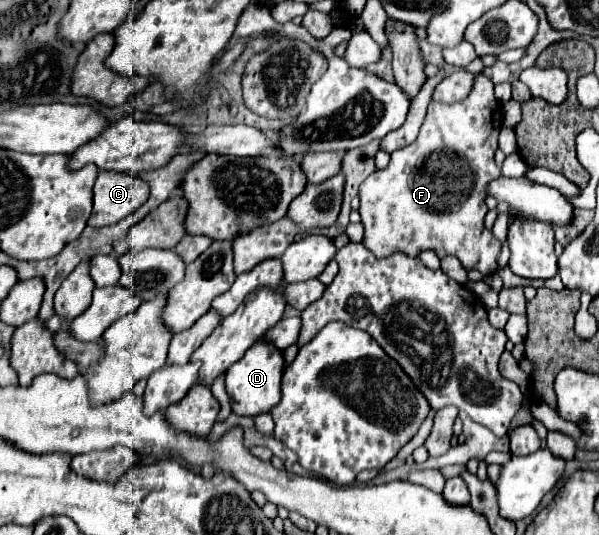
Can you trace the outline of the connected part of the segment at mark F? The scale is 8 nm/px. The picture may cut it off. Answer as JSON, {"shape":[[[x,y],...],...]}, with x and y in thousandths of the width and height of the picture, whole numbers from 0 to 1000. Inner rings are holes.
{"shape":[[[805,136],[795,144],[785,178],[771,193],[741,196],[721,189],[694,264],[664,282],[654,282],[648,312],[618,327],[618,335],[611,335],[601,350],[601,402],[611,428],[611,462],[628,480],[644,480],[661,465],[694,480],[701,469],[721,465],[731,473],[731,480],[761,477],[775,503],[798,503],[805,514],[825,510],[831,503],[835,454],[825,447],[821,432],[808,428],[808,402],[815,394],[808,379],[808,350],[818,335],[835,327],[835,316],[825,305],[835,237],[838,215],[831,215],[825,155]]]}

